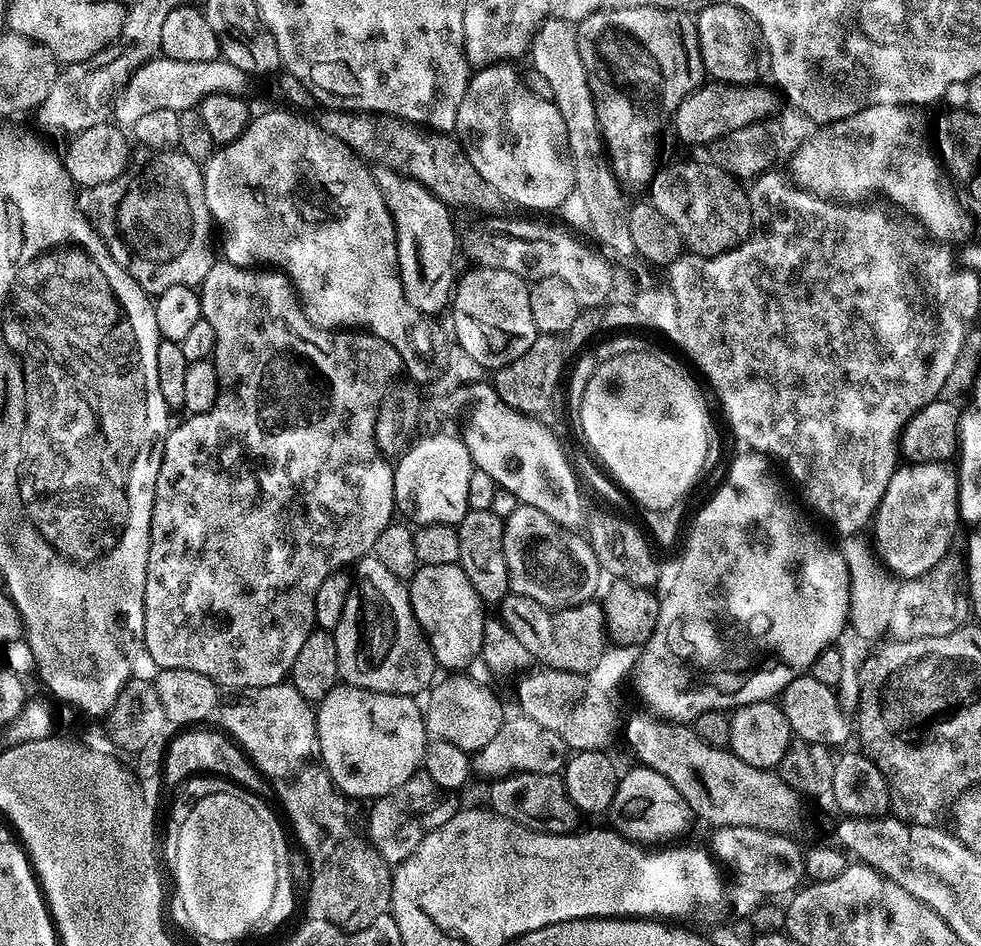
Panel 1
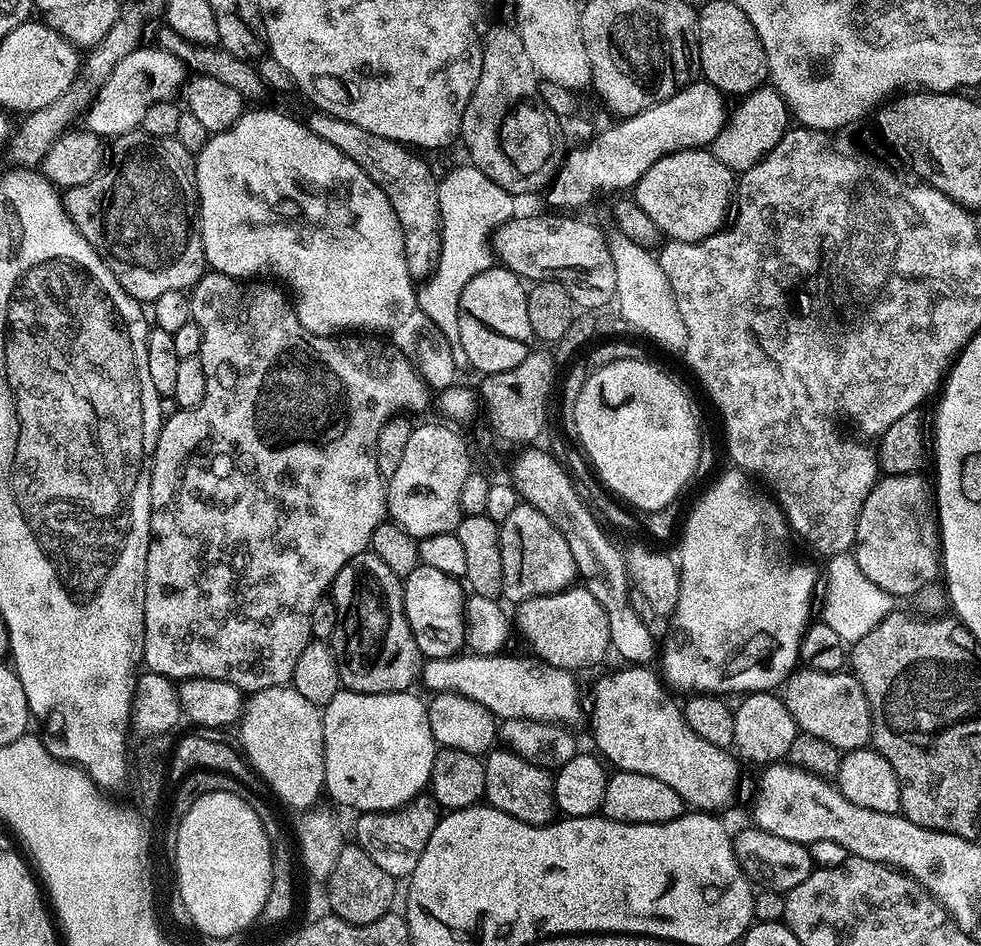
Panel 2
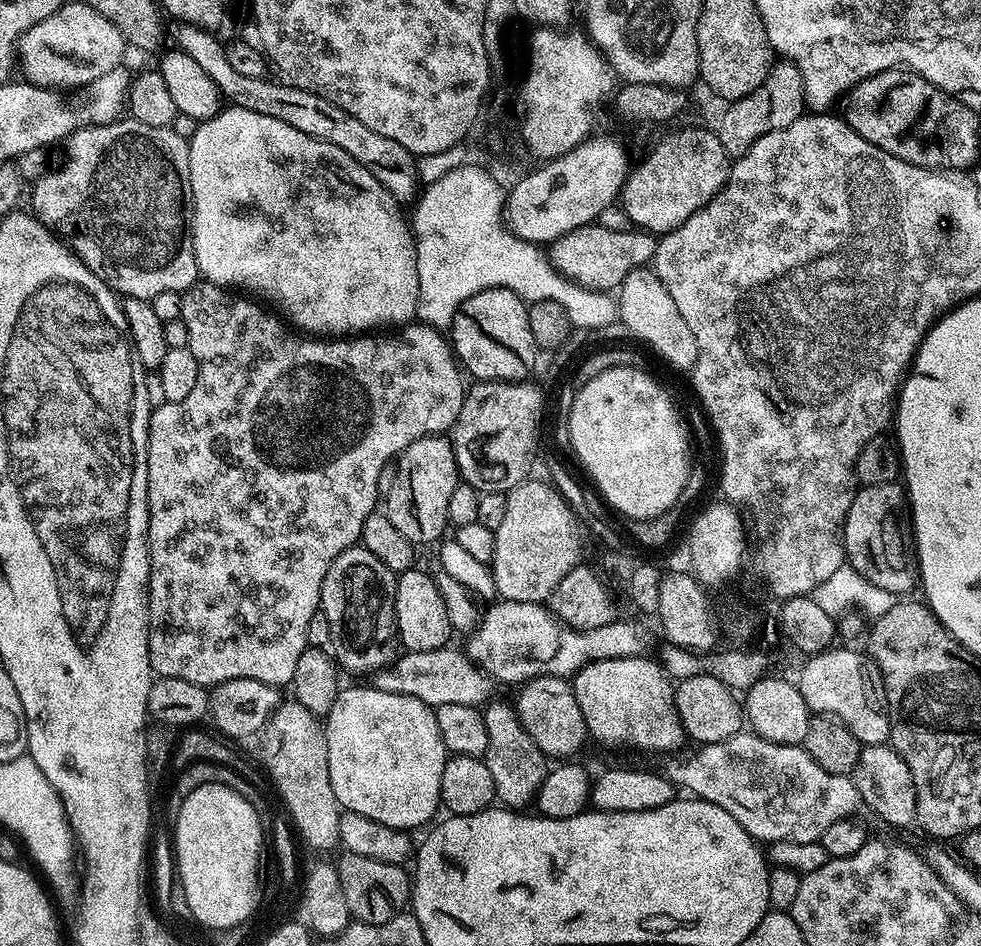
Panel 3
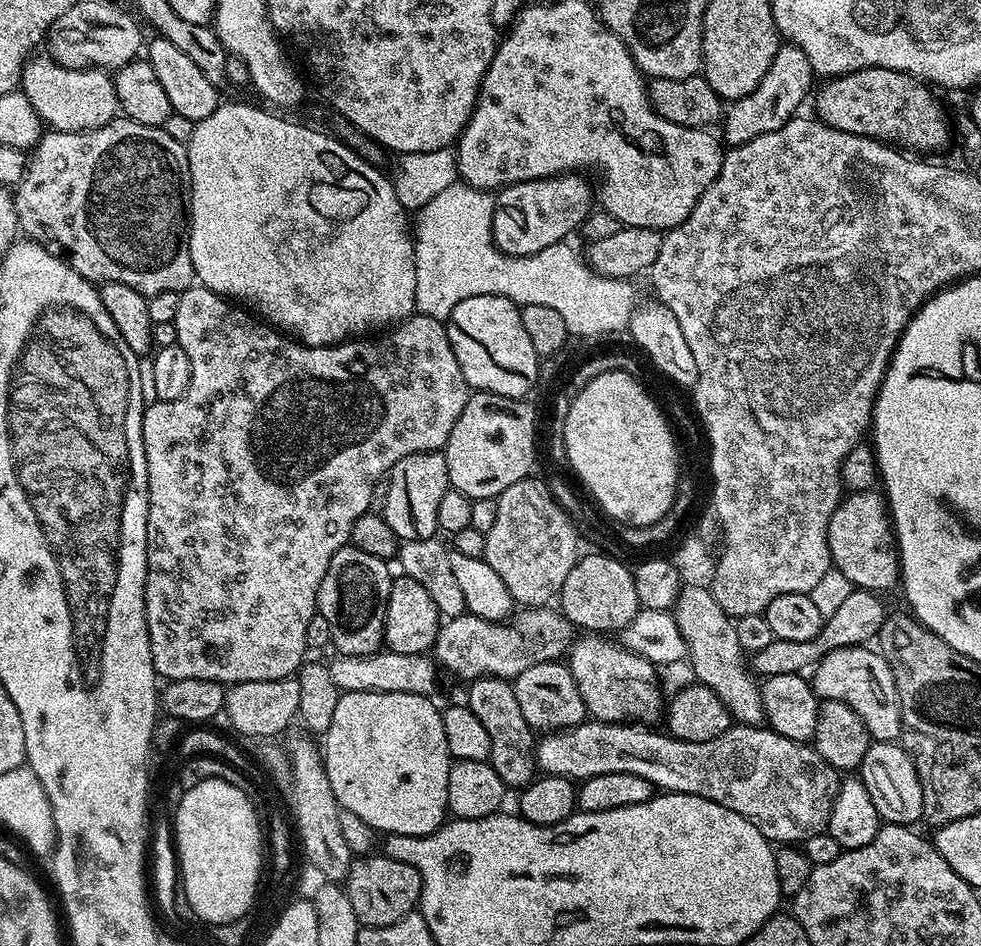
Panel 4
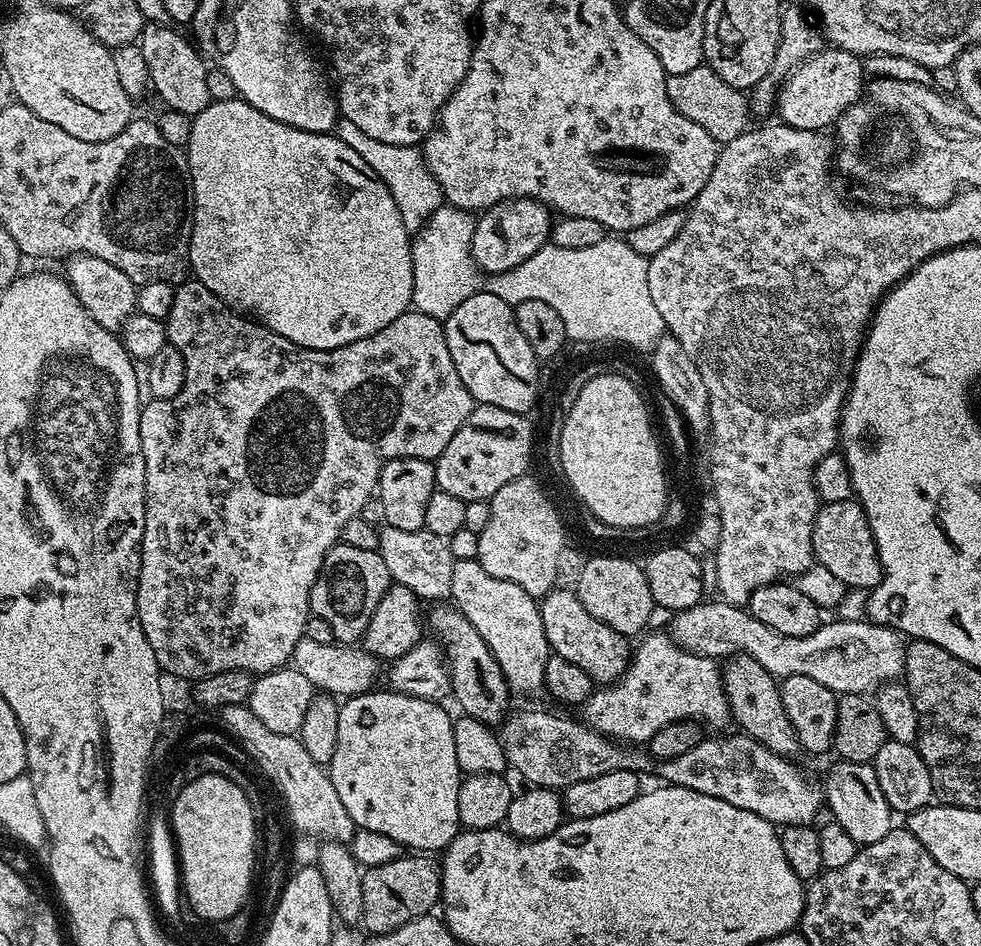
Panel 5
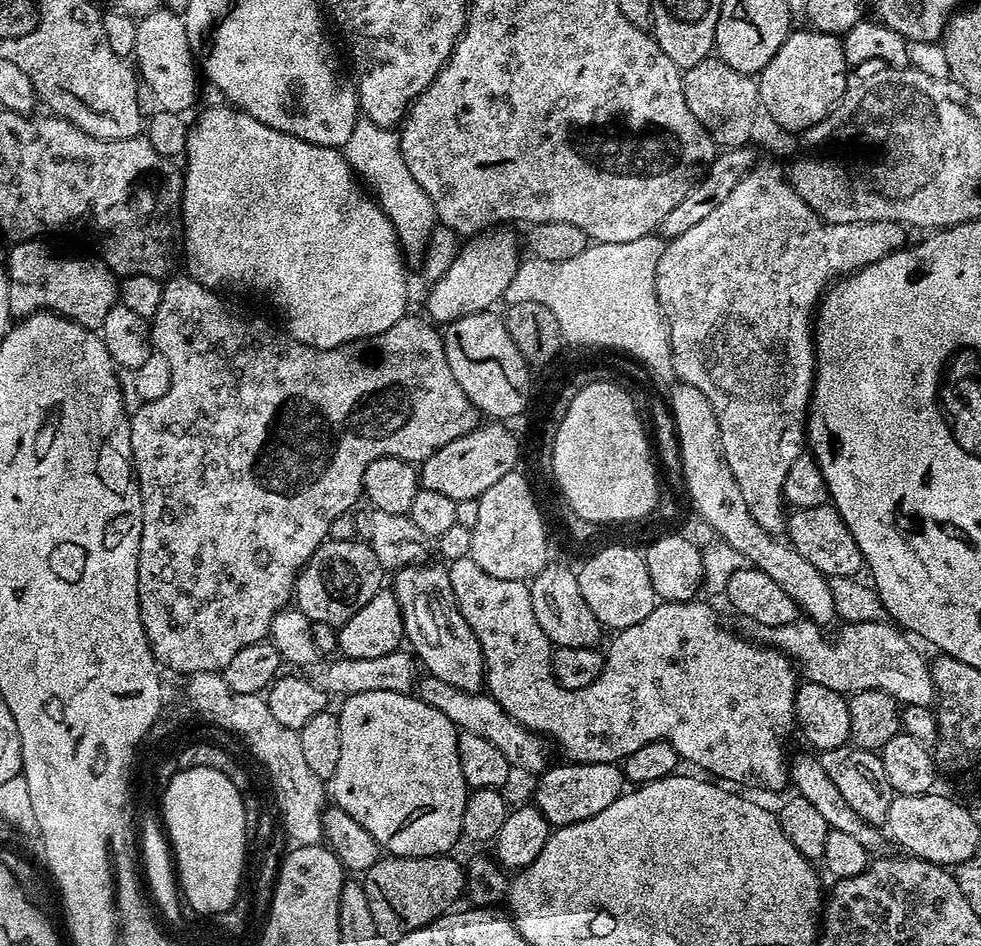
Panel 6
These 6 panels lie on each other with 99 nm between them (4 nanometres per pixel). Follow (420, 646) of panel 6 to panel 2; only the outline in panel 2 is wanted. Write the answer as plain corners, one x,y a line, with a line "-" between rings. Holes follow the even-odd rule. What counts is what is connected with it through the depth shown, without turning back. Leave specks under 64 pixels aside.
504,746
493,747
483,757
486,770
487,803
502,810
527,824
546,824
553,819
554,801
552,799
553,773
546,768
539,768
534,762
522,758
517,752

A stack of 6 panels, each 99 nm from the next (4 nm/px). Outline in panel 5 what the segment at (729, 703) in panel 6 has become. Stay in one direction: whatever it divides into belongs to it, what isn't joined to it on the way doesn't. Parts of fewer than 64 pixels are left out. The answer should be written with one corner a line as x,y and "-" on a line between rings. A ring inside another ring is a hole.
456,560
454,562
454,575
450,581
451,603
462,615
478,630
482,642
494,654
498,666
502,666
502,674
506,678
509,689
516,692
540,692
544,686
546,662
550,655
546,630
542,630
542,614
537,597
526,594
522,586
514,586
514,582
506,582
502,578
494,578
494,574
486,574
480,561
-
660,632
645,635
637,648
635,645
623,677
611,686
593,691
592,697
582,705
583,723
595,732
632,746
644,746
662,726
670,726
676,720
699,718
712,728
730,724
732,712
724,693
721,665
713,657
687,652
671,636

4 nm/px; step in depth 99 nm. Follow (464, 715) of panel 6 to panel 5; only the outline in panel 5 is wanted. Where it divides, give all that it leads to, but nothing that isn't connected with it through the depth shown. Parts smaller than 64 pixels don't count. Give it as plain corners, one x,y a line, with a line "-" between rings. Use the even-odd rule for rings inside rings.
513,711
499,725
498,735
508,759
508,768
516,771
529,785
563,790
574,782
610,774
610,770
630,770
643,773
650,756
647,751
613,740
595,732
579,719
555,716
552,712

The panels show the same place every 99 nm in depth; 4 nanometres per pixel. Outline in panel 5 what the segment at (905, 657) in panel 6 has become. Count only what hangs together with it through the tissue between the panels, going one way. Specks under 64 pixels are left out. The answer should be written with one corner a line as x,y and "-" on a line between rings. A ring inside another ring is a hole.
708,598
692,608
671,613
669,620
672,621
666,627
667,635
687,652
713,658
743,654
754,658
754,662
771,676
814,678
814,682
822,682
822,686
837,694
872,694
881,686
897,681
904,672
906,644
901,633
867,619
846,621
832,618
829,624
828,621
821,623
814,634
790,638
758,622
747,607
728,604
721,598

